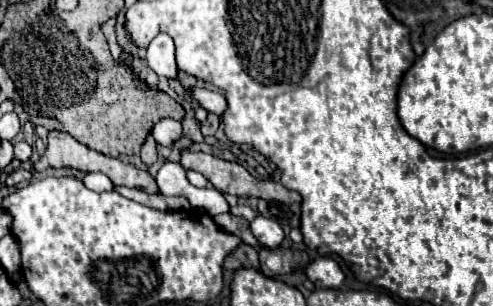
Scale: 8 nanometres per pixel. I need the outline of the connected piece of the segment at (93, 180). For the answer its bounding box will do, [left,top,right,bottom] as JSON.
[84,173,114,193]

